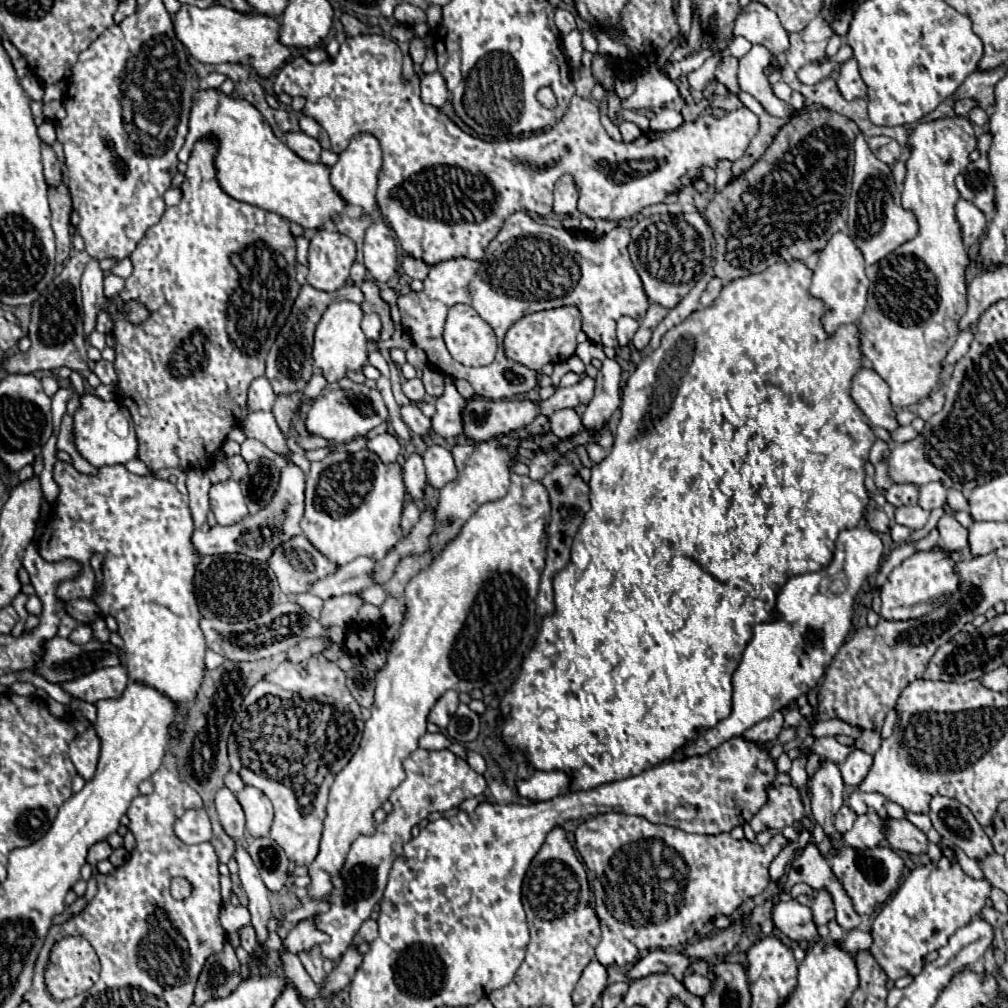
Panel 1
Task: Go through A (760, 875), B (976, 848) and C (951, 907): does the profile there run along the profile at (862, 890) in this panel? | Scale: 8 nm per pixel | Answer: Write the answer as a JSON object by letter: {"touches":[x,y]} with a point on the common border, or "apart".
{"A":"apart","B":"apart","C":{"touches":[895,890]}}

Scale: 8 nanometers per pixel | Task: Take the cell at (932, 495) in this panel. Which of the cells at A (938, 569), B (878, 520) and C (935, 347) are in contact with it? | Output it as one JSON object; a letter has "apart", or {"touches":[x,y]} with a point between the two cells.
{"A":"apart","B":"apart","C":"apart"}

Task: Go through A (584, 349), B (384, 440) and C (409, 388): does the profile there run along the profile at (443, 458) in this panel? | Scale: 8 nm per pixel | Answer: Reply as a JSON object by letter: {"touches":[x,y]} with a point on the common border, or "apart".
{"A":"apart","B":"apart","C":"apart"}

